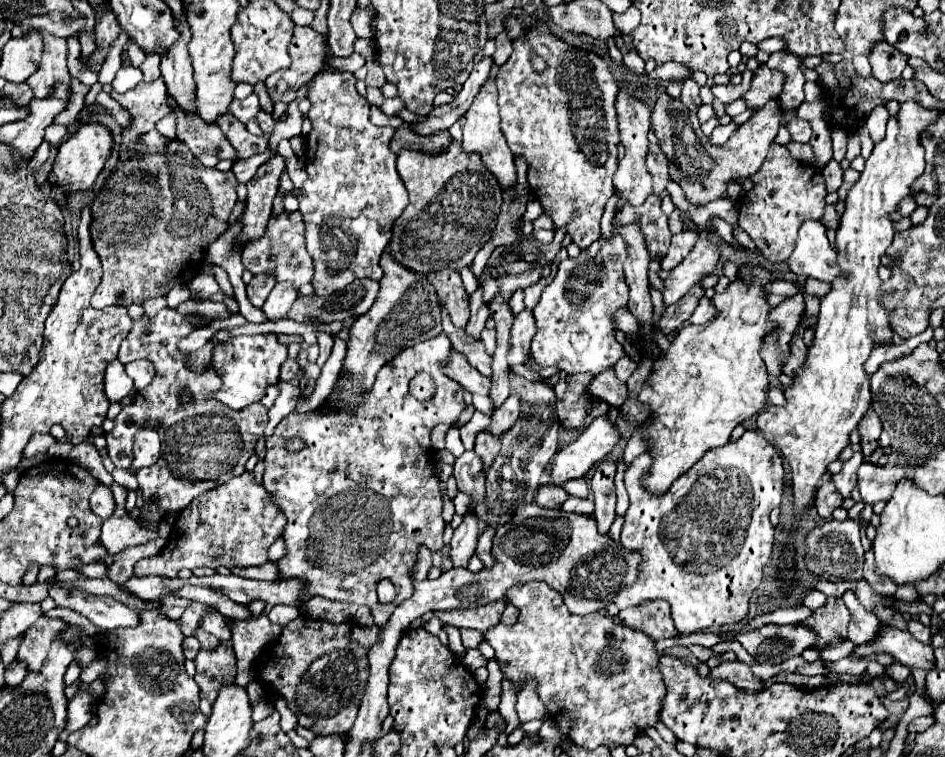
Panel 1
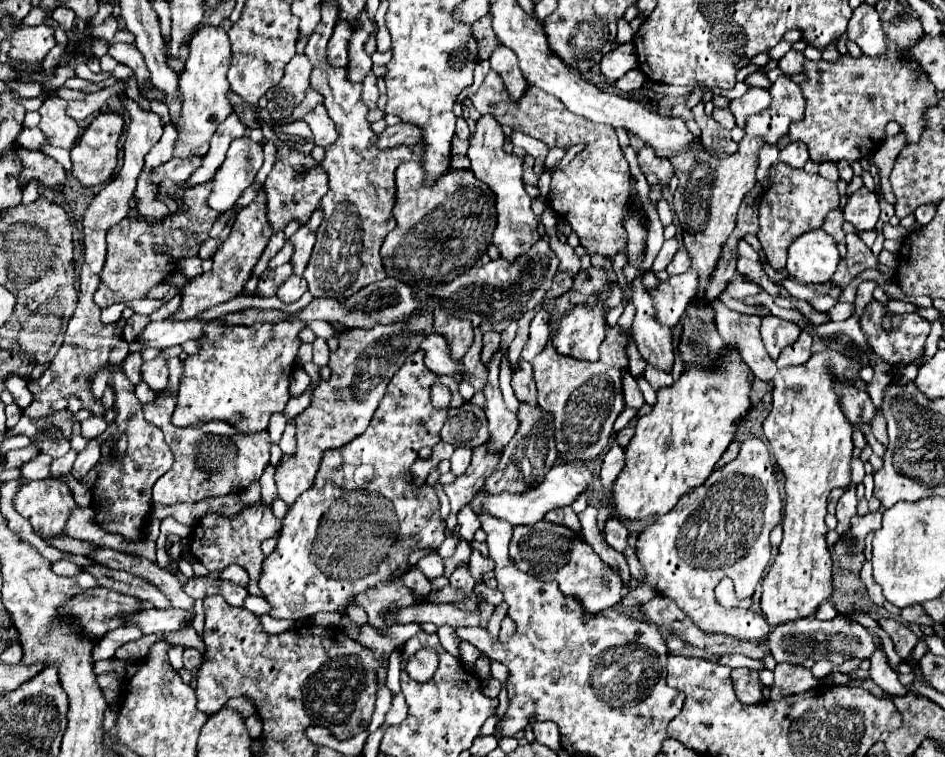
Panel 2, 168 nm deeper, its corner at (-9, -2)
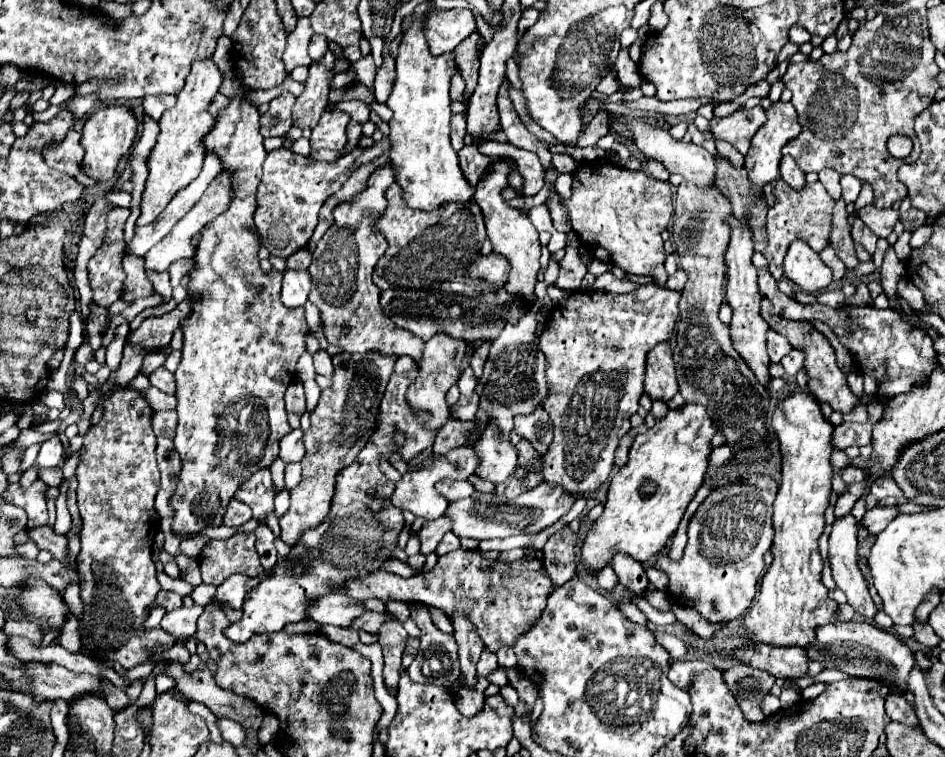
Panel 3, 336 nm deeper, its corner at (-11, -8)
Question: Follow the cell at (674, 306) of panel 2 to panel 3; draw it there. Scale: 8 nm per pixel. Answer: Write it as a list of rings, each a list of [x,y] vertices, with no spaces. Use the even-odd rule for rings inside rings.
[[[640,285],[638,291],[628,295],[600,293],[594,289],[580,289],[572,293],[564,305],[556,305],[548,315],[546,329],[540,337],[540,349],[546,357],[548,395],[542,407],[554,423],[554,439],[544,455],[544,481],[556,483],[576,495],[600,487],[612,469],[614,449],[618,441],[630,431],[630,415],[638,409],[642,395],[646,353],[660,341],[668,341],[680,319],[678,301],[682,291],[662,285]]]

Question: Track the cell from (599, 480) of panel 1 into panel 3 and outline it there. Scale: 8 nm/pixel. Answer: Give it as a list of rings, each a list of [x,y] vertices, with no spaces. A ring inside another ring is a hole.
[[[616,553],[612,557],[612,567],[614,567],[620,583],[626,587],[632,587],[632,591],[636,591],[638,595],[642,595],[640,591],[644,591],[648,587],[648,577],[644,573],[642,563],[632,559],[630,555],[626,555],[626,553],[618,555]]]

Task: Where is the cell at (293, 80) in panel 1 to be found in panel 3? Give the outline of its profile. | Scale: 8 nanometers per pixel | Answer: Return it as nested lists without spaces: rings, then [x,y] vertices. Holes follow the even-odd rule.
[[[282,93],[280,97],[270,101],[270,109],[260,117],[262,137],[282,137],[292,127],[294,103],[296,95],[292,93]]]

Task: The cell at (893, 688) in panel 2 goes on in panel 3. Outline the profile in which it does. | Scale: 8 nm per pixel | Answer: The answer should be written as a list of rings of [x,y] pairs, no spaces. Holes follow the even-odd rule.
[[[888,693],[888,697],[886,697],[886,711],[888,711],[888,717],[892,721],[904,723],[904,725],[916,725],[918,723],[912,705],[902,695]]]

